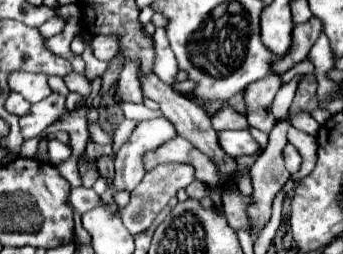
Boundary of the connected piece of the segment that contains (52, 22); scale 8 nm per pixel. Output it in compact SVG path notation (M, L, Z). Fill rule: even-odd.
M55 17L49 19L41 27L38 28L44 39L48 39L58 33L60 33L66 24L66 20L61 17Z

